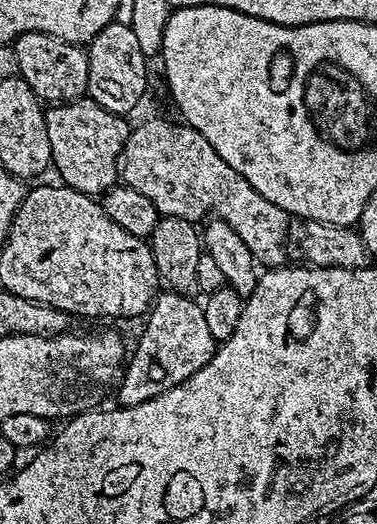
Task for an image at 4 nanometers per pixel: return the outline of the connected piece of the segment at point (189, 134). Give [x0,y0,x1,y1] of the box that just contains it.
[119,119,291,269]

